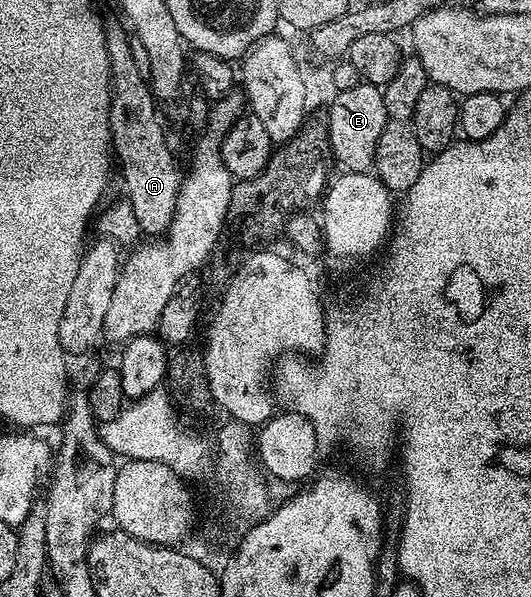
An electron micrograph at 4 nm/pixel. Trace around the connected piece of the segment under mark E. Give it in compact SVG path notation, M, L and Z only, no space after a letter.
M362 82L351 90L335 92L332 97L327 108L327 121L334 163L349 172L367 172L375 159L381 130L385 130L383 93L376 85Z

